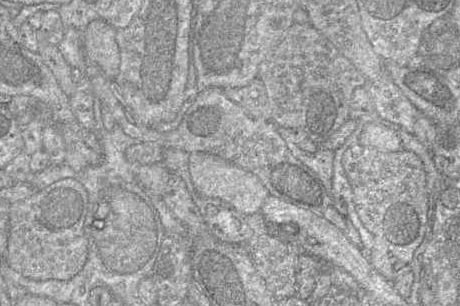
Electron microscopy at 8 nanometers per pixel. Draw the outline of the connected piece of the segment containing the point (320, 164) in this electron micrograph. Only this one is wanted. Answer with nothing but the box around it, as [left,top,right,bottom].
[277,127,334,195]

